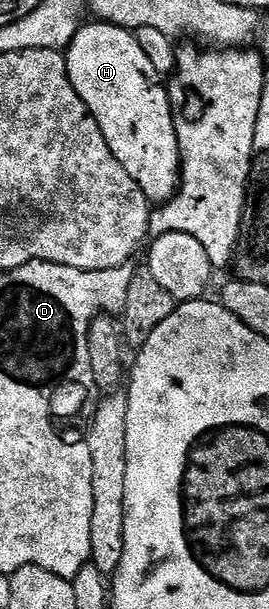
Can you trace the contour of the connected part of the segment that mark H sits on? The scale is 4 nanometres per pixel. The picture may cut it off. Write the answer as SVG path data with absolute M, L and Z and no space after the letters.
M81 24L66 50L70 83L74 91L78 91L82 103L86 103L90 115L94 115L98 127L102 127L102 135L106 135L106 143L110 143L110 151L114 151L114 159L118 159L118 163L126 167L130 179L142 187L149 203L159 207L180 188L180 148L165 82L161 73L154 71L154 63L150 63L146 51L138 47L135 32L116 25L91 24Z

